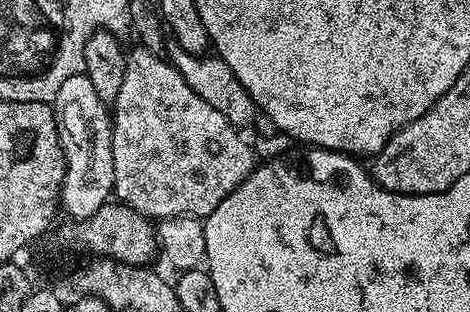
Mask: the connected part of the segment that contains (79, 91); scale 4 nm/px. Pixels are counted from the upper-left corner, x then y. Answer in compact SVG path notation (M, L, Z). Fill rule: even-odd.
M78 75L66 79L54 101L56 113L56 129L60 145L64 151L64 185L60 191L60 202L63 211L73 216L73 221L85 220L90 214L109 203L115 186L114 154L111 153L112 144L112 117L106 102L98 98L98 90L90 83L86 75Z

